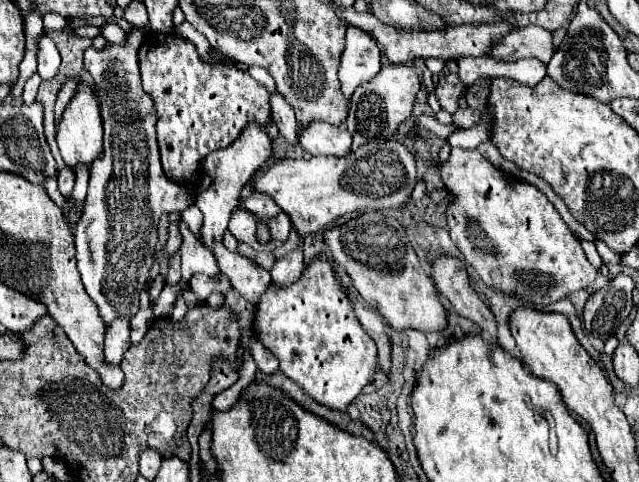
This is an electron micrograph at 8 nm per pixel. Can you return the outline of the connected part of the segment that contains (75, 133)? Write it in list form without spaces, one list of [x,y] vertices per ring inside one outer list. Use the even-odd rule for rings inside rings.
[[[79,83],[77,95],[69,101],[63,119],[59,123],[57,131],[57,143],[61,149],[61,157],[67,163],[69,169],[75,169],[77,165],[87,165],[91,167],[93,161],[101,155],[101,143],[103,143],[103,123],[99,115],[99,103],[93,97],[93,91],[89,85]]]

